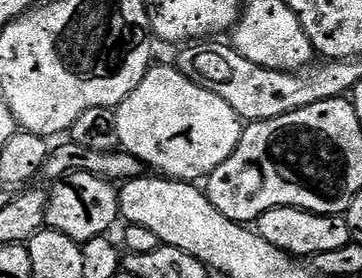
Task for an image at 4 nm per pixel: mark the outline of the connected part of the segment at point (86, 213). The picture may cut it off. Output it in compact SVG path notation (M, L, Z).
M69 172L63 180L51 185L44 223L51 231L66 234L66 238L76 241L81 246L99 236L108 236L116 220L120 219L120 188L113 181L89 172Z

